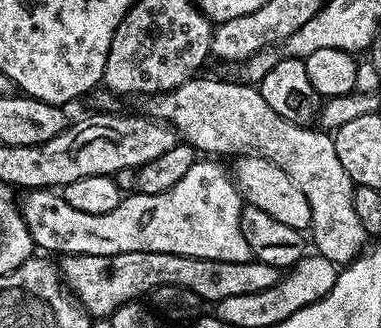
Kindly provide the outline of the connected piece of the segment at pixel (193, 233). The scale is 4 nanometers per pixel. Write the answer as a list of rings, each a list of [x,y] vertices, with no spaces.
[[[206,157],[196,161],[172,189],[164,189],[164,193],[144,195],[130,193],[119,198],[116,209],[108,213],[84,213],[81,209],[72,209],[66,198],[54,189],[30,189],[25,192],[26,200],[21,200],[22,216],[28,225],[28,233],[32,233],[35,248],[63,255],[115,255],[129,251],[151,251],[152,253],[176,253],[188,257],[204,257],[208,261],[248,261],[252,258],[248,249],[248,241],[244,241],[244,233],[240,233],[240,213],[244,203],[236,190],[229,170],[221,167],[221,162]]]

